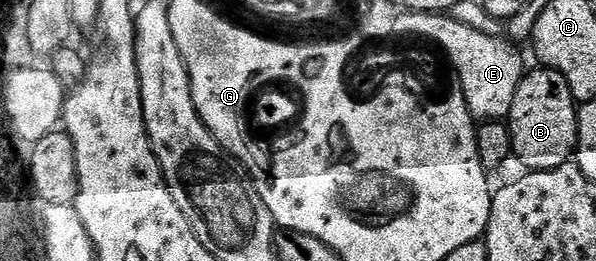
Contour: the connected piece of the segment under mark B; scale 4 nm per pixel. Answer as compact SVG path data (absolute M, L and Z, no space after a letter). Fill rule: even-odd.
M537 69L523 74L512 101L508 116L508 126L513 154L523 163L523 168L531 171L551 171L571 162L578 146L579 104L568 89L568 81L560 73L549 69Z

